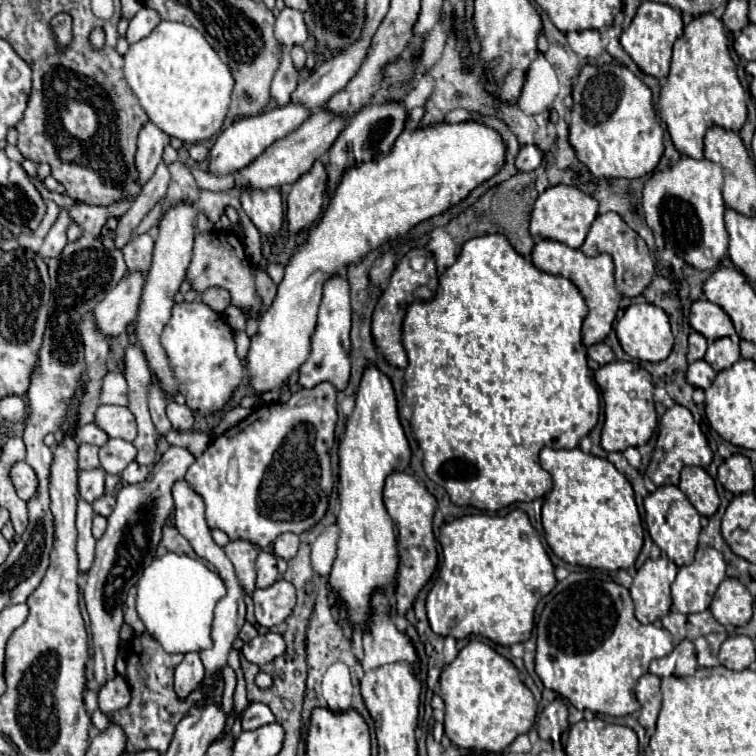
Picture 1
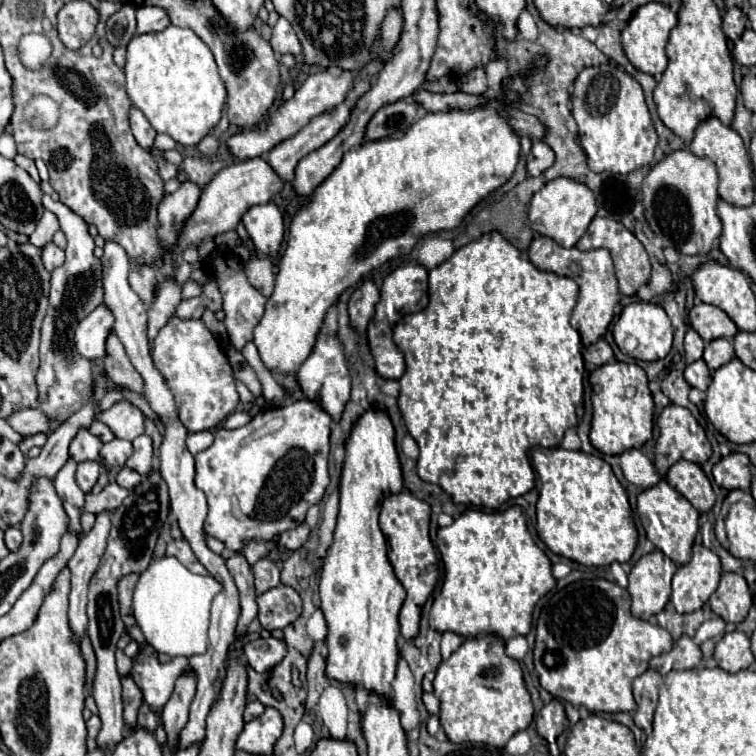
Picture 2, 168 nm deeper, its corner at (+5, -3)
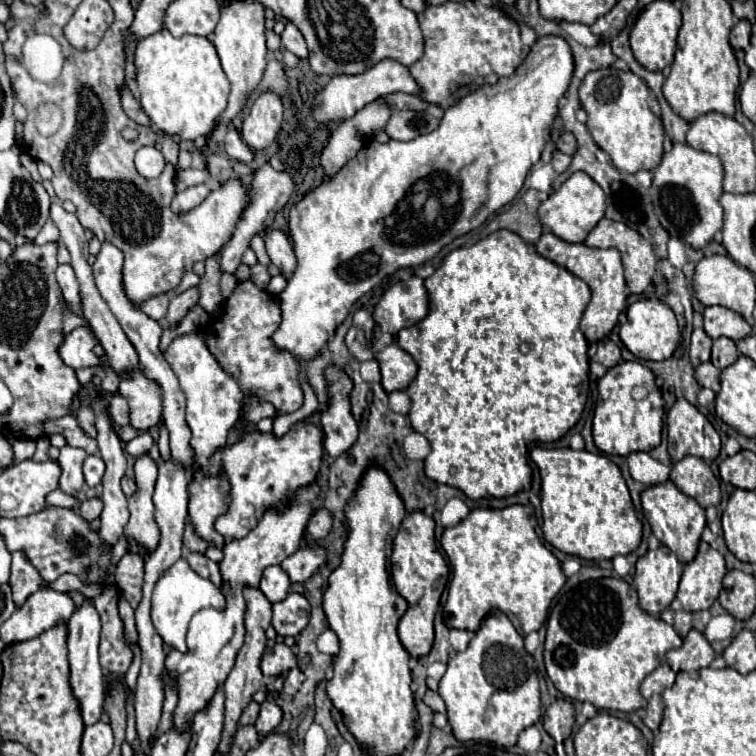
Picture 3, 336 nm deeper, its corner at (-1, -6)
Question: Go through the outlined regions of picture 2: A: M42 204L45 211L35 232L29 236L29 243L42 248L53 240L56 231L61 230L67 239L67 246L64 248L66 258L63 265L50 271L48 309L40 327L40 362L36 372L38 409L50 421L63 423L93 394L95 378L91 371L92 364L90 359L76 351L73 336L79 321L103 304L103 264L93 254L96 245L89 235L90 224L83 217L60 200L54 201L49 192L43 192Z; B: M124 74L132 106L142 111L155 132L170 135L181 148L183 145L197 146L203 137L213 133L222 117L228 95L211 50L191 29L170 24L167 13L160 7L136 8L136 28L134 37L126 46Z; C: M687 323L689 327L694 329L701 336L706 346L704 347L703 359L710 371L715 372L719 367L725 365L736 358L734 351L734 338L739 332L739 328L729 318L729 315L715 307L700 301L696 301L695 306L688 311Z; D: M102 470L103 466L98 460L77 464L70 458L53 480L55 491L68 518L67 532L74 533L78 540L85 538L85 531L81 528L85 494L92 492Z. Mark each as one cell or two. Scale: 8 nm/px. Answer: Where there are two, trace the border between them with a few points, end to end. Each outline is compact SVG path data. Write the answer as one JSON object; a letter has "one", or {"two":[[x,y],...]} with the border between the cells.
{"A":{"two":[[45,210],[50,210],[55,215],[60,229]]},"B":{"two":[[169,23],[161,30],[134,36]]},"C":{"two":[[732,341],[720,337],[705,343]]},"D":{"two":[[78,464],[75,469],[75,482],[85,493]]}}

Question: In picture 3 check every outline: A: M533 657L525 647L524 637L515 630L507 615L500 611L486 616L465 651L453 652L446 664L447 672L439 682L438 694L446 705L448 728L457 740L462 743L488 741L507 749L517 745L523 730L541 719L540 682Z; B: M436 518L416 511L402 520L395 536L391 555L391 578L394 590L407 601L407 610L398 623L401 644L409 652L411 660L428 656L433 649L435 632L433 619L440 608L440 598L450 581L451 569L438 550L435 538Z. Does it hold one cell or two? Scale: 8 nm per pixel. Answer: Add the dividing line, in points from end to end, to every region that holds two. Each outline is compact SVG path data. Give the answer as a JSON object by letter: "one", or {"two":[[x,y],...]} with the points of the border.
{"A":"one","B":"one"}

